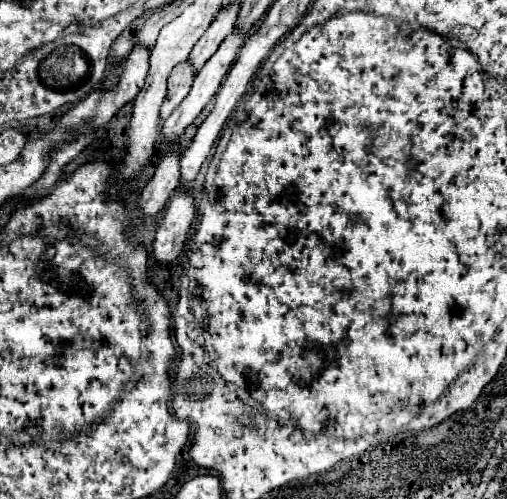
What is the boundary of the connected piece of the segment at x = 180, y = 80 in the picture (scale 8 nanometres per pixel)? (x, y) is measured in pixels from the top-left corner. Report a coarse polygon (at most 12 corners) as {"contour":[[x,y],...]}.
{"contour":[[188,60],[174,66],[168,76],[168,94],[160,118],[188,96],[196,76]]}

